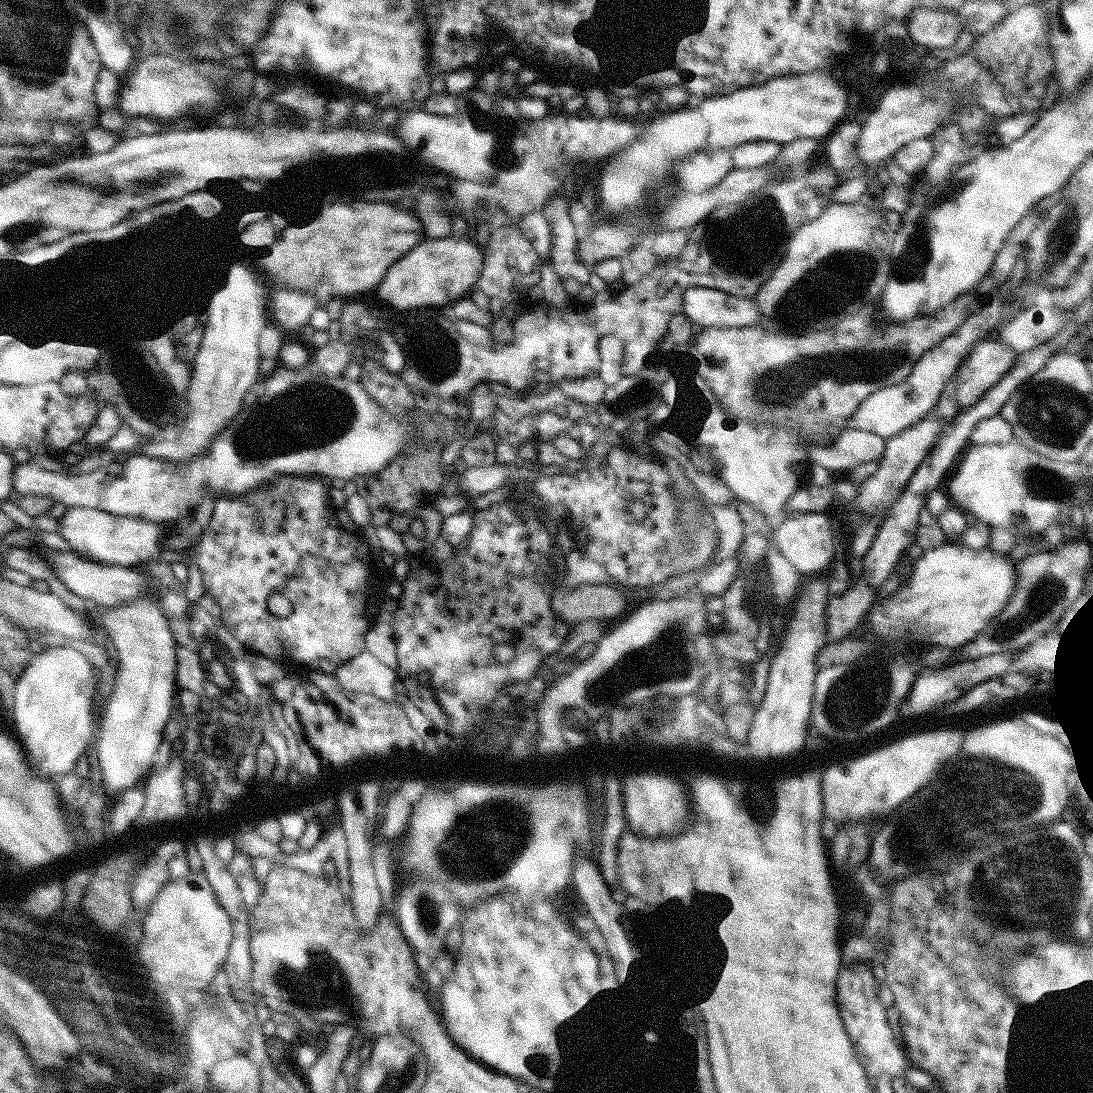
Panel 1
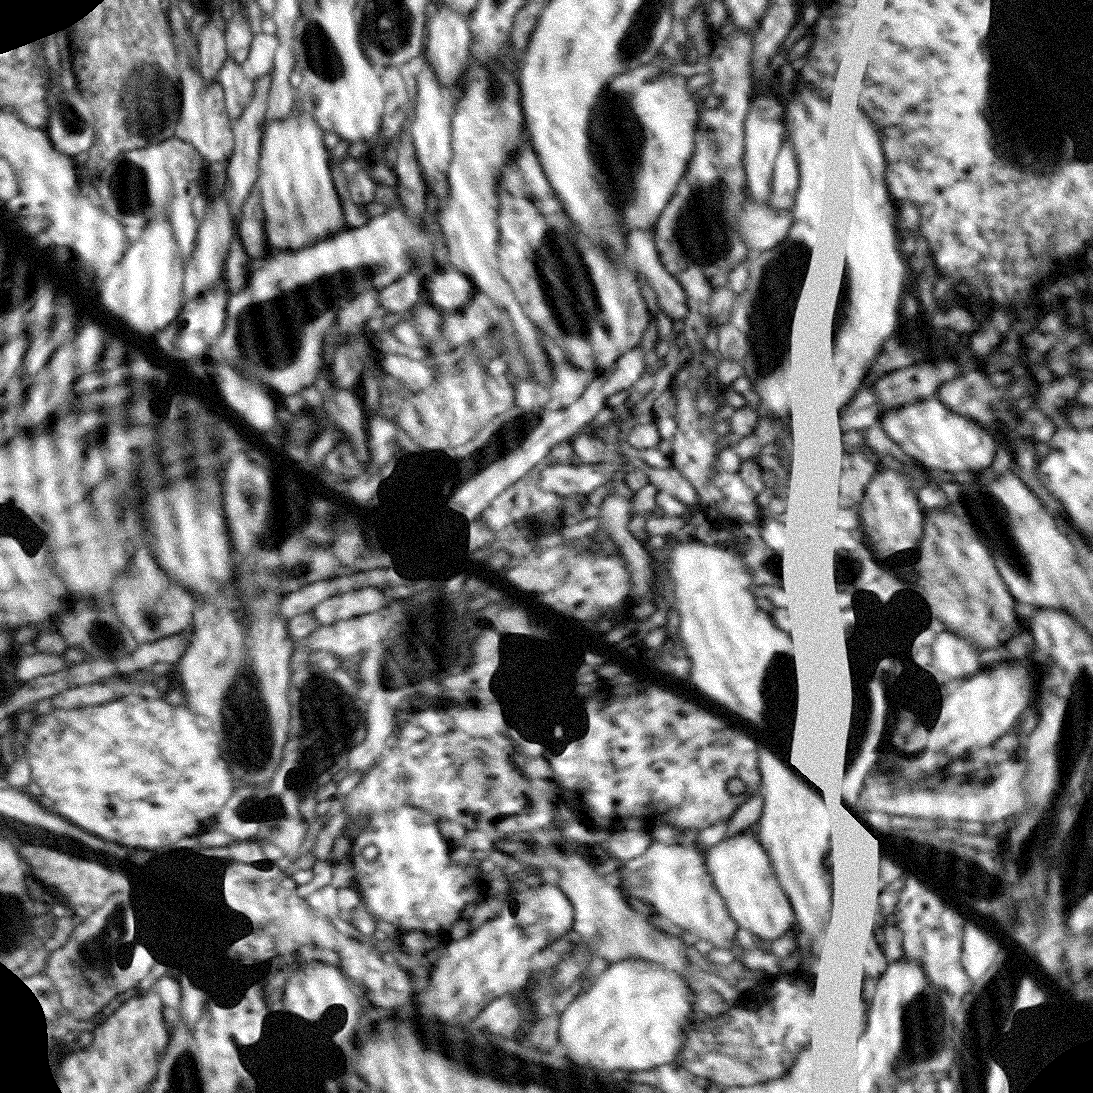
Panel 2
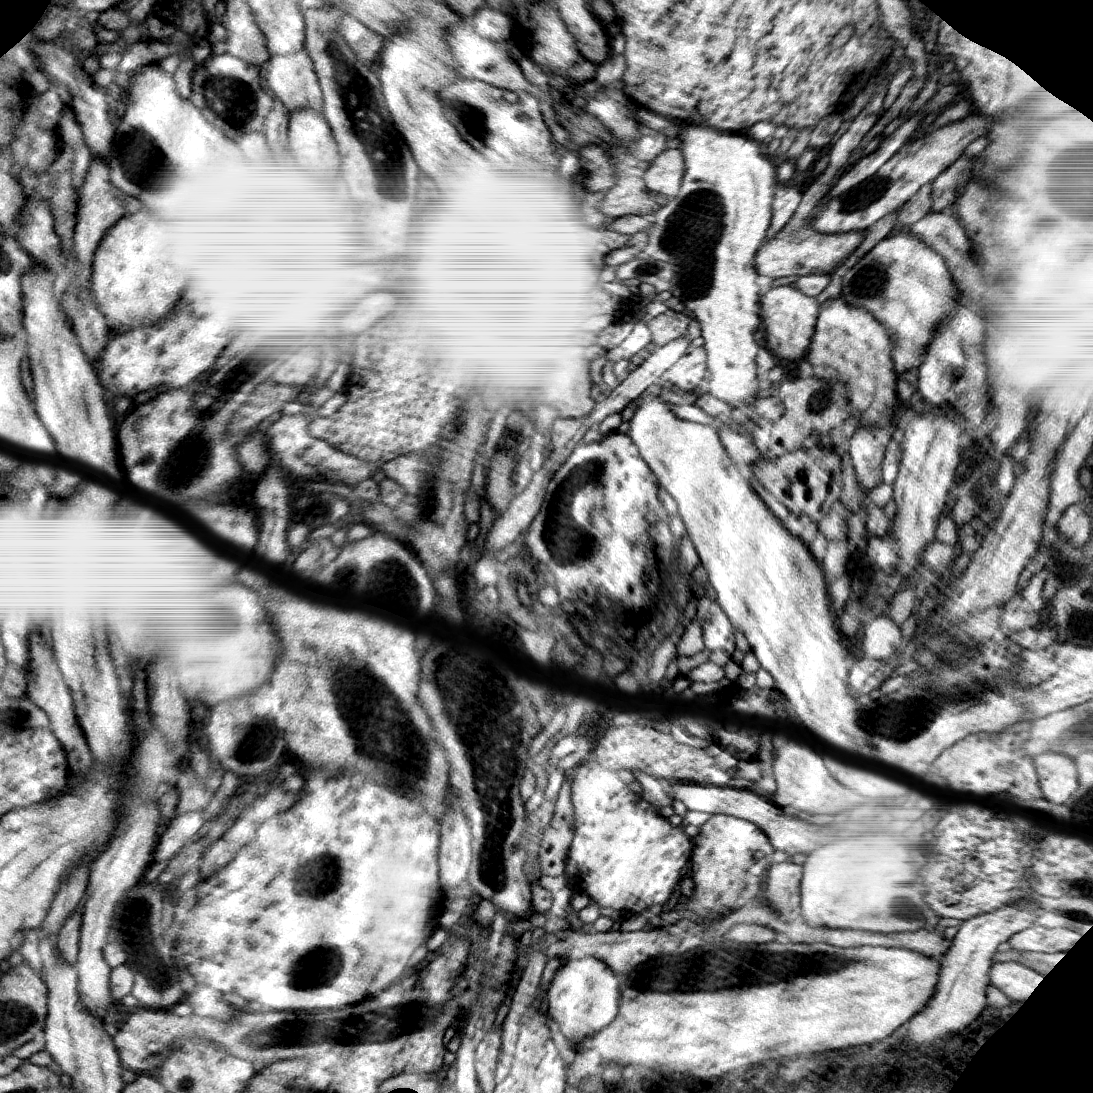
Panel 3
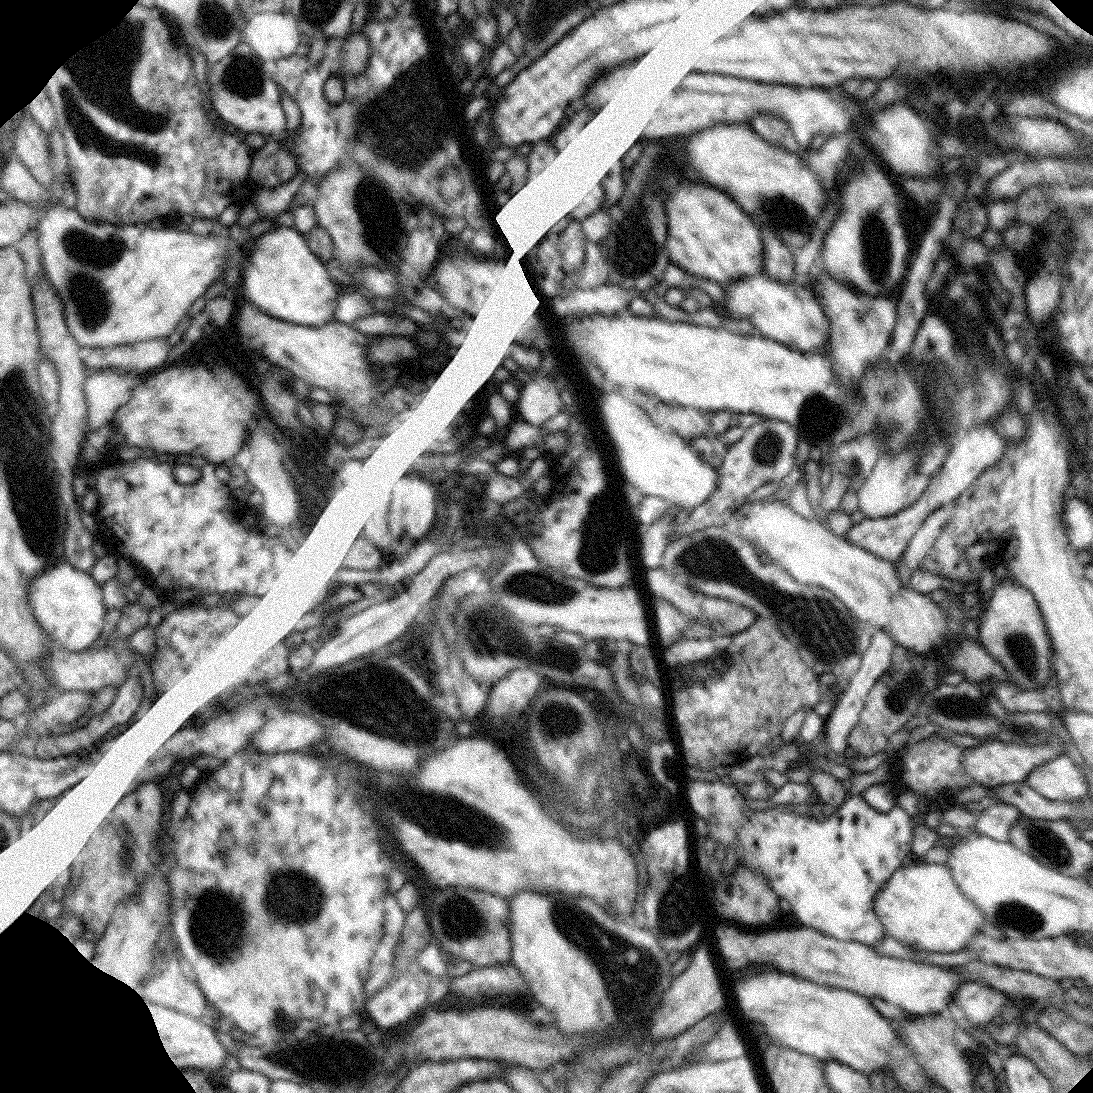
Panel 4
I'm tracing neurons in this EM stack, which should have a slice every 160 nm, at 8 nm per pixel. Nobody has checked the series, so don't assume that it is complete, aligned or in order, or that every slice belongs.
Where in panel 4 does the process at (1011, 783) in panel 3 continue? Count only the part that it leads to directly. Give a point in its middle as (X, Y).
(424, 100)

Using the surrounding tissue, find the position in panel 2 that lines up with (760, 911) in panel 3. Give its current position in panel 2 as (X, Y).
(528, 998)

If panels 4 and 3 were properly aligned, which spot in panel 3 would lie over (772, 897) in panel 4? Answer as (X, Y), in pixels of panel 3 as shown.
(143, 416)

